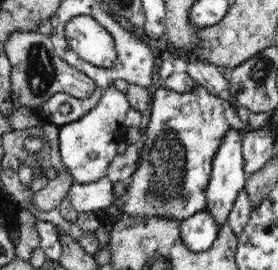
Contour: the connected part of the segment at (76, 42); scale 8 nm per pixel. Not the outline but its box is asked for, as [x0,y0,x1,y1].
[64,17,118,71]

